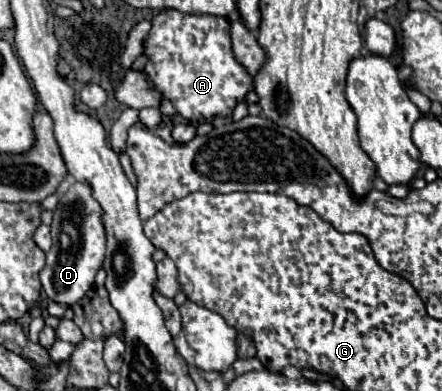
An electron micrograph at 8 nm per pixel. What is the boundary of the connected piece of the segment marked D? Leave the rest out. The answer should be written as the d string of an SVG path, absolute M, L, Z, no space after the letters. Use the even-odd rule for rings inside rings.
M71 183L71 187L61 197L53 223L51 223L53 247L47 253L47 265L39 273L41 285L47 297L55 303L75 305L95 281L95 275L105 257L105 229L101 225L101 207L93 201L91 189L85 183ZM83 237L85 237L85 253L83 253Z

